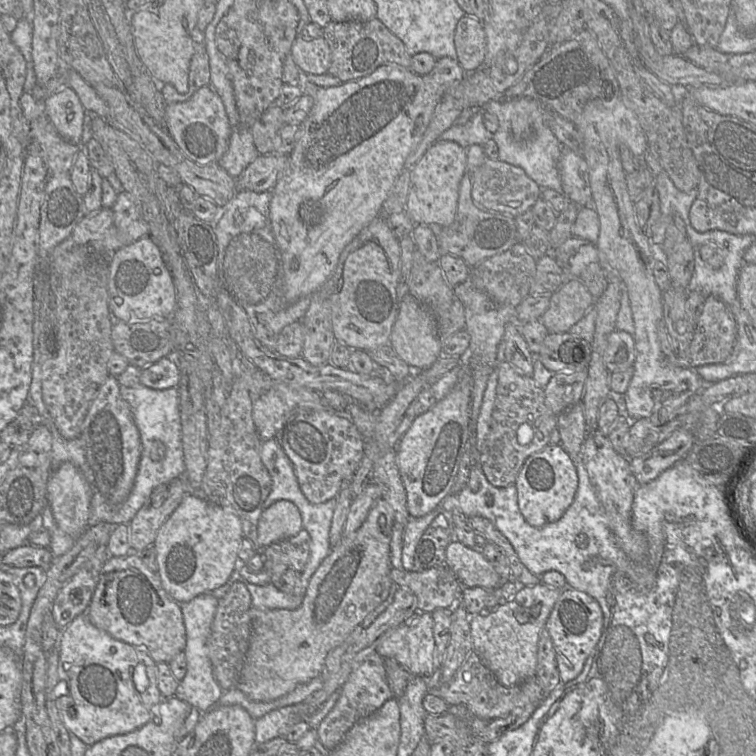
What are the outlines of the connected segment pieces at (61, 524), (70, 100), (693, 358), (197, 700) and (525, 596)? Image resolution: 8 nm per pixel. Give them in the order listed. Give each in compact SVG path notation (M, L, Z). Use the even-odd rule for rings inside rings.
M62 463L48 479L46 499L59 529L77 540L89 519L91 488L85 476L72 463Z
M69 86L44 101L46 114L57 132L67 141L81 145L88 113Z
M705 296L693 333L690 352L685 358L670 357L673 366L695 370L697 367L723 363L731 355L737 339L737 326L728 306L714 296Z
M211 593L201 594L189 602L180 604L186 629L184 654L187 663L187 672L185 677L179 682L175 696L205 713L217 706L218 700L223 693L223 689L214 678L209 657L209 639L217 605L218 599Z
M543 583L525 586L488 615L471 614L473 651L503 686L512 687L536 675L539 634L562 590Z

